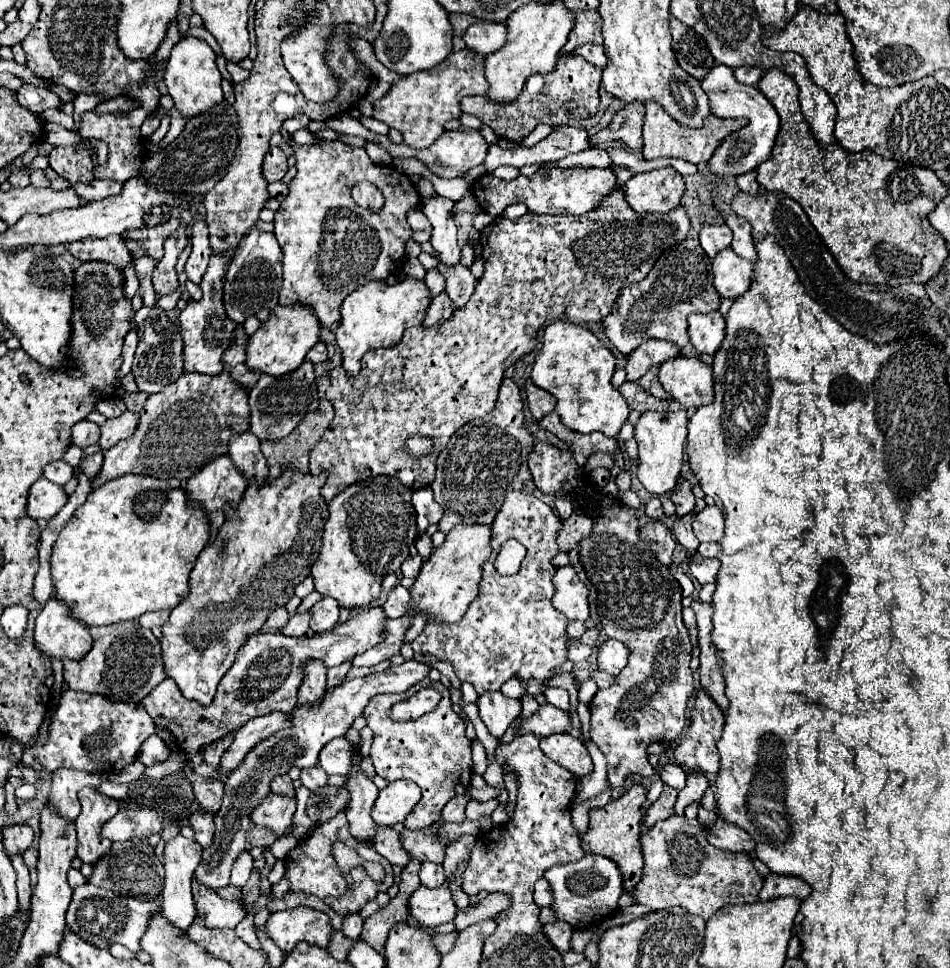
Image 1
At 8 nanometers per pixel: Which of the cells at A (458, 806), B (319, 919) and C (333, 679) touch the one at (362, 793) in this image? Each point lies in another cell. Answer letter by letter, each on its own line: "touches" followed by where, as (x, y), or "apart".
A: apart
B: apart
C: apart

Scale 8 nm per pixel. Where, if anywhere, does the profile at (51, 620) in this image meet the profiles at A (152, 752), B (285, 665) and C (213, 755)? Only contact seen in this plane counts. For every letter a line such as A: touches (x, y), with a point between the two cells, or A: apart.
A: apart
B: apart
C: apart

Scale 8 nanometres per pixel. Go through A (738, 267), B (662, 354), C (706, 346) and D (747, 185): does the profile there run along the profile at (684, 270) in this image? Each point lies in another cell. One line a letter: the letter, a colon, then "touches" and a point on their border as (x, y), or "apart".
A: touches (712, 281)
B: touches (656, 339)
C: touches (692, 314)
D: apart

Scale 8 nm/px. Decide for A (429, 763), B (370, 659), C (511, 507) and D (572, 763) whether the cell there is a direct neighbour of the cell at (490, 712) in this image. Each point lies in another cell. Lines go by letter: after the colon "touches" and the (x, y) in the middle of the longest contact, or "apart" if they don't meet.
A: apart
B: apart
C: touches (489, 690)
D: apart

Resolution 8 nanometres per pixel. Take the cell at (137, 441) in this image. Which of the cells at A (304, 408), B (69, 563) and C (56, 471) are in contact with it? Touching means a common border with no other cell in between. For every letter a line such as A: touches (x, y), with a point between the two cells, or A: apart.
A: touches (249, 410)
B: touches (133, 474)
C: apart

